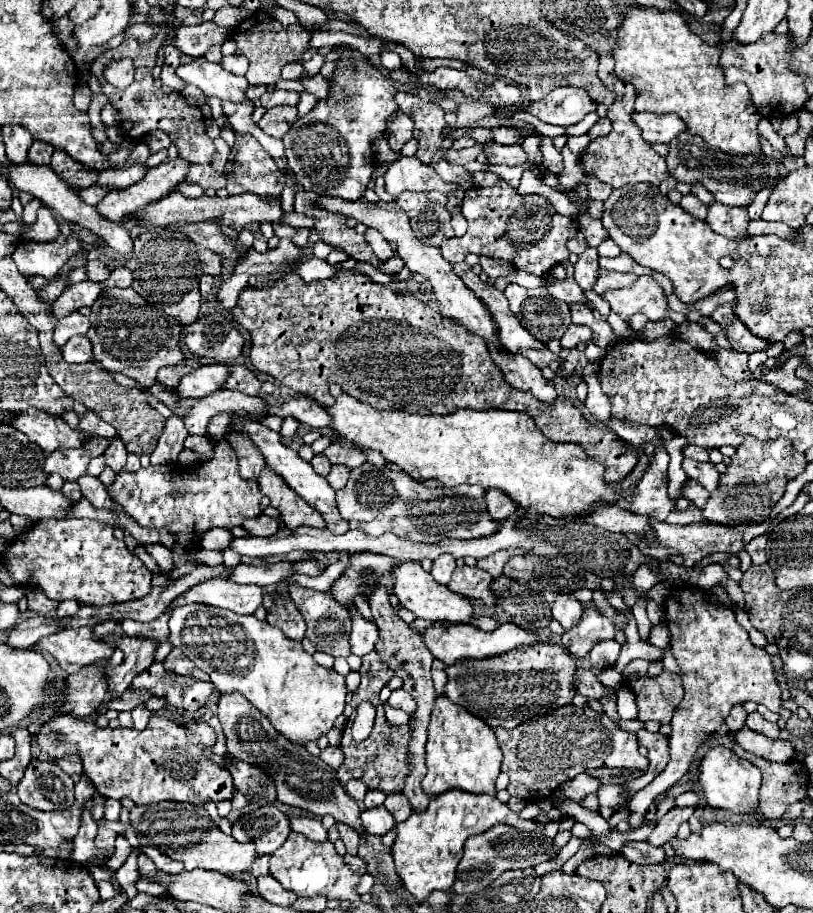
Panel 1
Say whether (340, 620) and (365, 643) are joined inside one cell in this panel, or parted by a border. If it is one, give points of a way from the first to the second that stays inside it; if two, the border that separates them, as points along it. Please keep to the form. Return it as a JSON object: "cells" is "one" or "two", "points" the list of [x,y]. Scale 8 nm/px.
{"cells":"two","points":[[344,606],[345,608],[347,608],[348,613],[350,614],[353,625],[353,632],[350,633],[349,640],[349,648],[351,649],[351,654]]}

